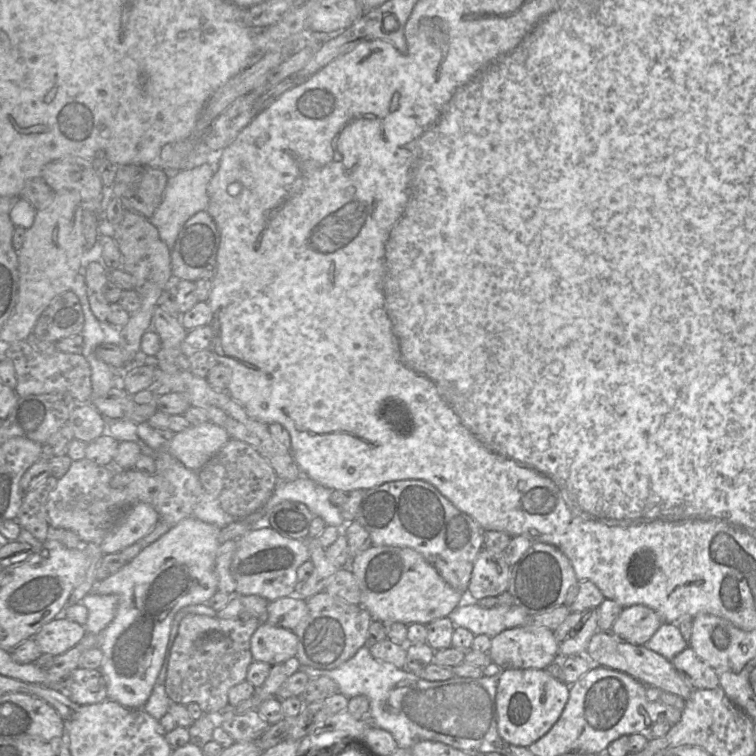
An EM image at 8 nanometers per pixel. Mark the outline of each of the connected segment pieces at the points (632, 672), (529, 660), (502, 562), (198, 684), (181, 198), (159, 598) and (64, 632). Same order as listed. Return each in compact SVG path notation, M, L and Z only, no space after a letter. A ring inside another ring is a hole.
M598 630L589 642L586 657L593 665L600 665L624 672L646 686L653 686L665 692L676 694L684 700L689 698L693 690L679 675L671 661L645 645L634 645L625 641L612 631Z
M523 625L493 637L489 654L502 670L545 669L556 660L558 645L553 630Z
M482 548L473 565L468 592L476 600L498 596L509 589L510 569L505 551Z
M199 614L185 616L172 647L165 679L171 702L197 703L203 714L215 714L227 707L229 690L246 680L248 668L254 661L250 640L260 623L261 620L254 617L242 620Z
M213 158L209 163L193 169L169 173L162 201L149 221L157 228L160 238L170 250L185 222L197 212L207 211L209 205L207 187L215 172L214 165L216 160Z
M194 516L185 518L92 590L118 597L114 619L99 634L98 647L103 653L99 669L106 681L108 699L127 708L143 708L149 699L176 614L184 607L206 603L218 591L215 565L221 529Z
M61 614L45 624L34 639L42 653L58 656L77 645L86 634L85 626L71 621Z

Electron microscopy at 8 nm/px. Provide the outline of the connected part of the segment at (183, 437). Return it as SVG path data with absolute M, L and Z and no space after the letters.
M208 421L175 433L169 451L186 468L198 472L229 439L224 428Z

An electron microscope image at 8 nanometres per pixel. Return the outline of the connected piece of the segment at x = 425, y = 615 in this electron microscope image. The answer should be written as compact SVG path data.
M371 546L351 559L350 570L361 589L360 605L369 612L372 621L427 625L438 618L448 617L458 607L462 597L462 593L452 588L421 554L407 547Z

